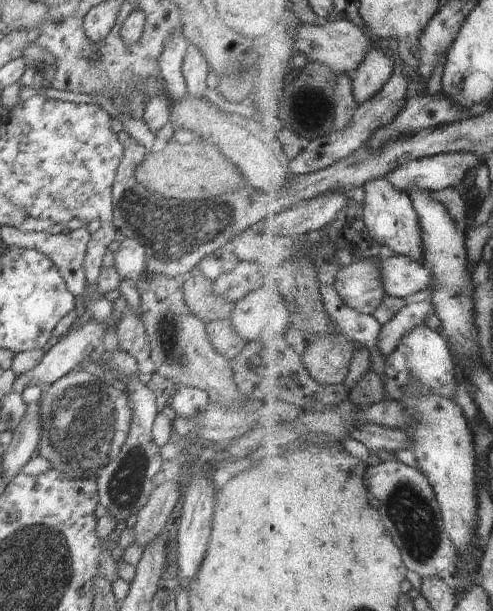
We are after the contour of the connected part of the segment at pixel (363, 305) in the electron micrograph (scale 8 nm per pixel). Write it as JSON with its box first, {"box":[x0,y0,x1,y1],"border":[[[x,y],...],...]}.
{"box":[335,256,388,315],"border":[[[379,256],[341,267],[335,284],[343,299],[364,314],[373,315],[388,295],[384,267]]]}

